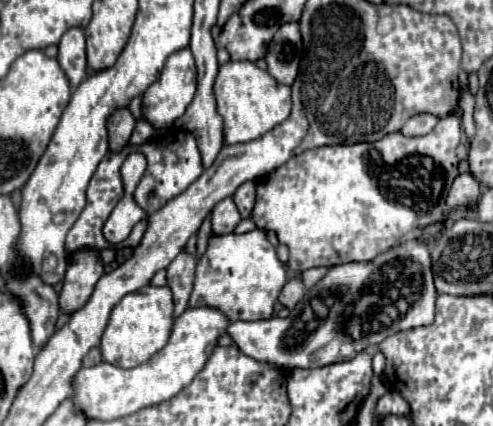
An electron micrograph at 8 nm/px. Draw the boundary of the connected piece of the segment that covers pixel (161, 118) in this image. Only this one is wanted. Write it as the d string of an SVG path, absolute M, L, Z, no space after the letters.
M182 48L182 50L168 56L160 78L144 92L144 98L142 98L144 100L144 118L156 128L172 126L174 120L178 120L182 116L182 112L186 112L186 108L192 102L194 94L196 94L194 56L192 56L192 52L188 48Z

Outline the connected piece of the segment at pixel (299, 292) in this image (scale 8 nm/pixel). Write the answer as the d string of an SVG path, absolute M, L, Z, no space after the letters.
M296 276L296 278L292 278L292 280L288 280L288 282L284 284L278 300L282 302L282 306L286 306L286 308L292 310L292 308L300 302L300 298L304 296L304 292L306 292L306 288L304 288L304 284L302 284L302 278Z

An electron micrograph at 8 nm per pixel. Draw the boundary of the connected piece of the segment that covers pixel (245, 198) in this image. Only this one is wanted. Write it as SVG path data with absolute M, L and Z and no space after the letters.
M246 182L242 184L236 192L234 192L234 204L238 206L242 218L248 218L252 208L254 208L254 202L256 202L256 184L254 182Z

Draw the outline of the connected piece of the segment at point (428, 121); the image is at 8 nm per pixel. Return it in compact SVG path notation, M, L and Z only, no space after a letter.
M418 114L418 116L412 116L404 126L402 126L402 134L404 136L424 136L428 134L434 126L436 126L438 118L436 116L430 116L430 114Z

